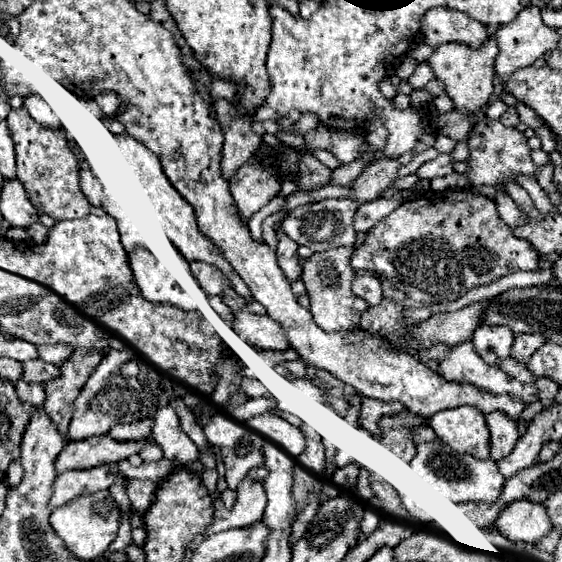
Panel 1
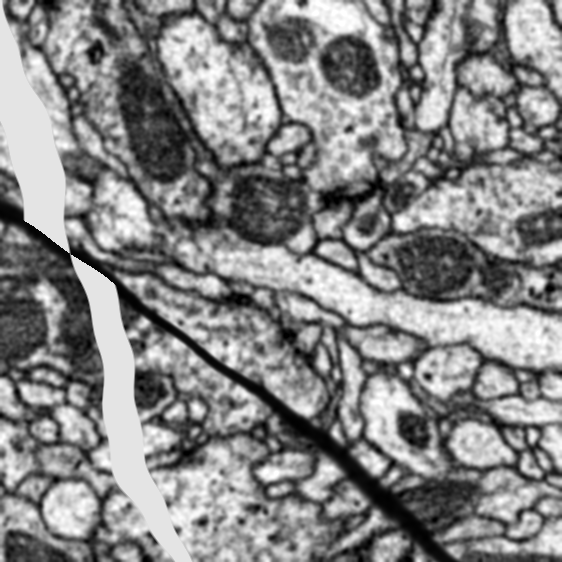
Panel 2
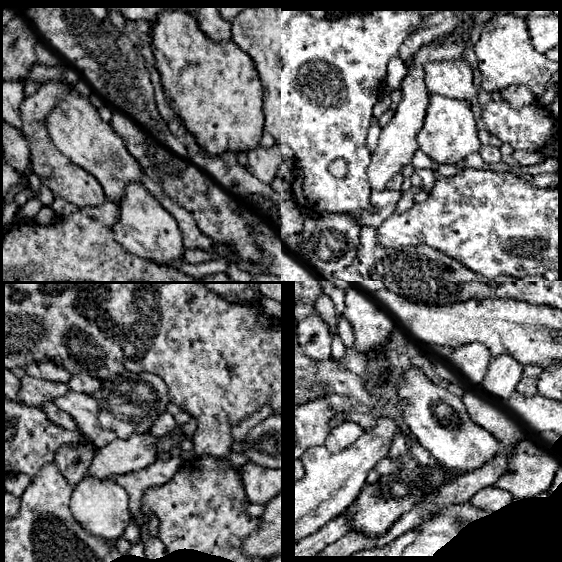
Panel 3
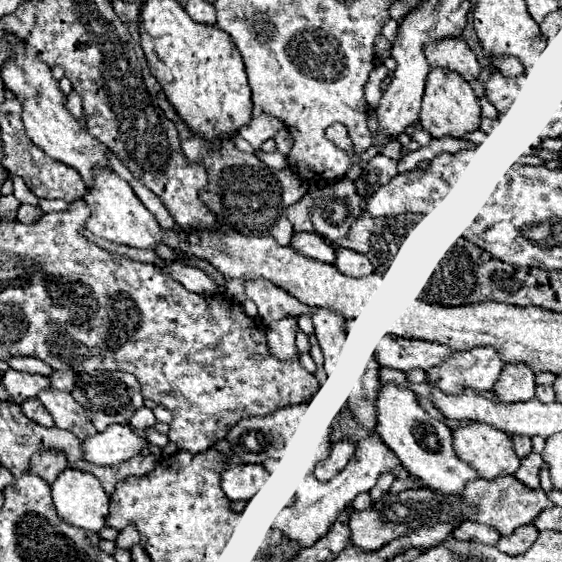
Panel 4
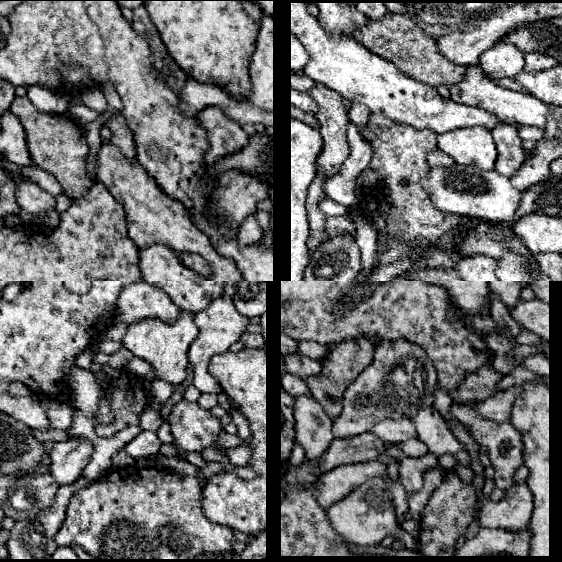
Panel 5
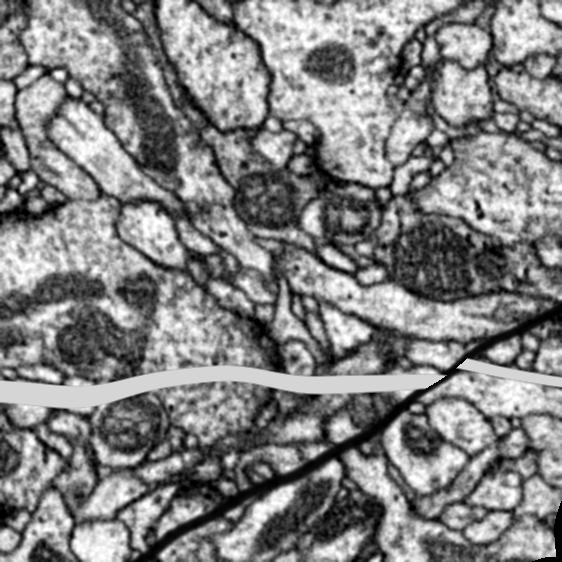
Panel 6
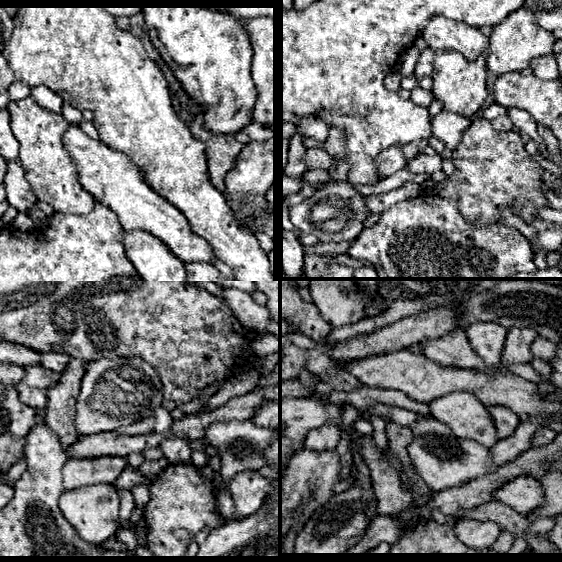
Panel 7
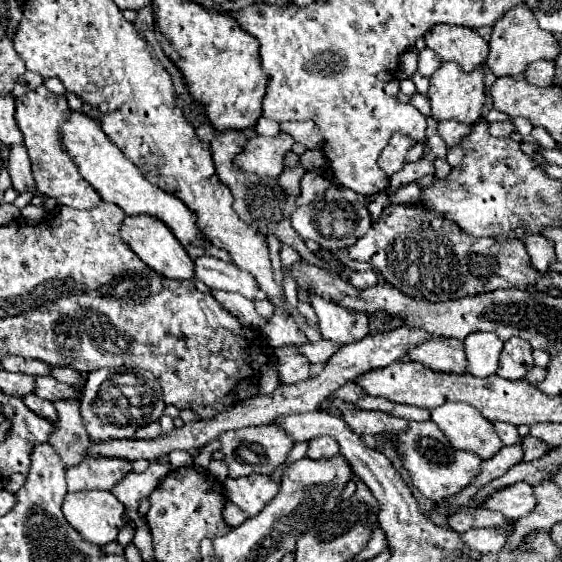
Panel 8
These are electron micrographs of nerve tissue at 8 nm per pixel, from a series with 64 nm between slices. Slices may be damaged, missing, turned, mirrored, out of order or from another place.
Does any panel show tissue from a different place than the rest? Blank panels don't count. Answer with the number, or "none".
none

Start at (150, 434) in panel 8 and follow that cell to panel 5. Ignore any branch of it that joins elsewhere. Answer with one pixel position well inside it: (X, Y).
(392, 433)

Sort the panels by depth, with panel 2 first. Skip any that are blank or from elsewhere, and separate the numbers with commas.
2, 4, 3, 6, 8, 7, 1, 5

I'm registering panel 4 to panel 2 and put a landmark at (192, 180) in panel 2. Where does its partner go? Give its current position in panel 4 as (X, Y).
(180, 168)

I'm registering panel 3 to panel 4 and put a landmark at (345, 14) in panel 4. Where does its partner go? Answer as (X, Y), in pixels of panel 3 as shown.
(350, 43)

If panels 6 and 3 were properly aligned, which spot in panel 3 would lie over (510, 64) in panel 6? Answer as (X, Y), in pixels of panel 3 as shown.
(494, 93)

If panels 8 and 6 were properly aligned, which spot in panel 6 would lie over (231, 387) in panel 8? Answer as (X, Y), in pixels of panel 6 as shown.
(237, 404)

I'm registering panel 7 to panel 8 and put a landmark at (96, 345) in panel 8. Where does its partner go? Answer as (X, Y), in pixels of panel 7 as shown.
(92, 339)

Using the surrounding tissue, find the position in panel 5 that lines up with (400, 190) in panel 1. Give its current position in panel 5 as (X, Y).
(104, 465)

